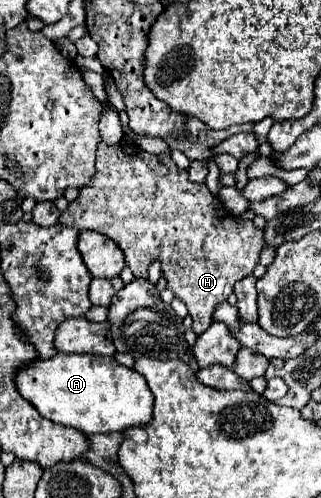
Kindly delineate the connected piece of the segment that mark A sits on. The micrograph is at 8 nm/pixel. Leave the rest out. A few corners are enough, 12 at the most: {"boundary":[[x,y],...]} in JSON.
{"boundary":[[56,353],[18,371],[40,415],[84,435],[144,427],[146,379]]}

